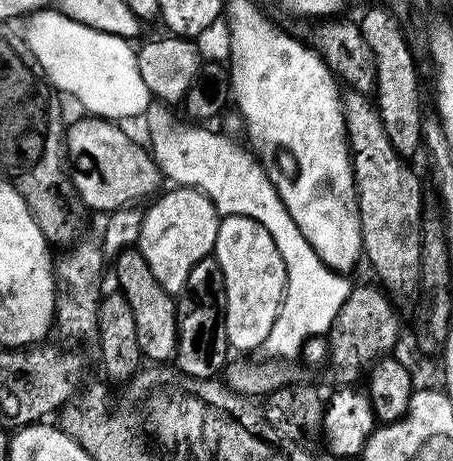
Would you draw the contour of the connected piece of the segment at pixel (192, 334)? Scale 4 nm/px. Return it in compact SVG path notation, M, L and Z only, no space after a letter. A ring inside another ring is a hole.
M213 255L206 256L192 268L184 293L185 302L181 303L178 319L178 342L174 364L181 374L198 377L201 380L215 379L227 365L230 347L227 342L226 330L226 302L227 292L224 286L223 271Z

